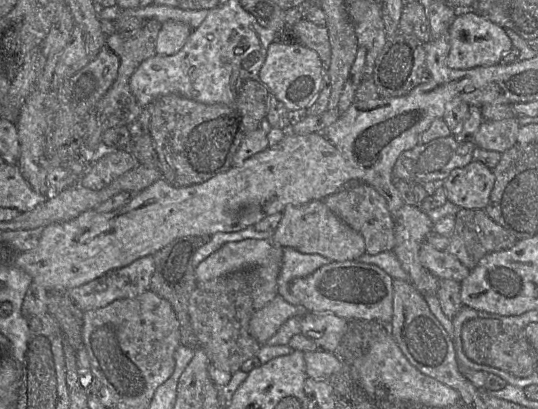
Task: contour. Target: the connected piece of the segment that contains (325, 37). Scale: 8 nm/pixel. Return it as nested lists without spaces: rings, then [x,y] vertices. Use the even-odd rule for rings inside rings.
[[[303,18],[292,27],[299,43],[314,50],[327,67],[331,61],[331,44],[326,26],[319,26]]]

